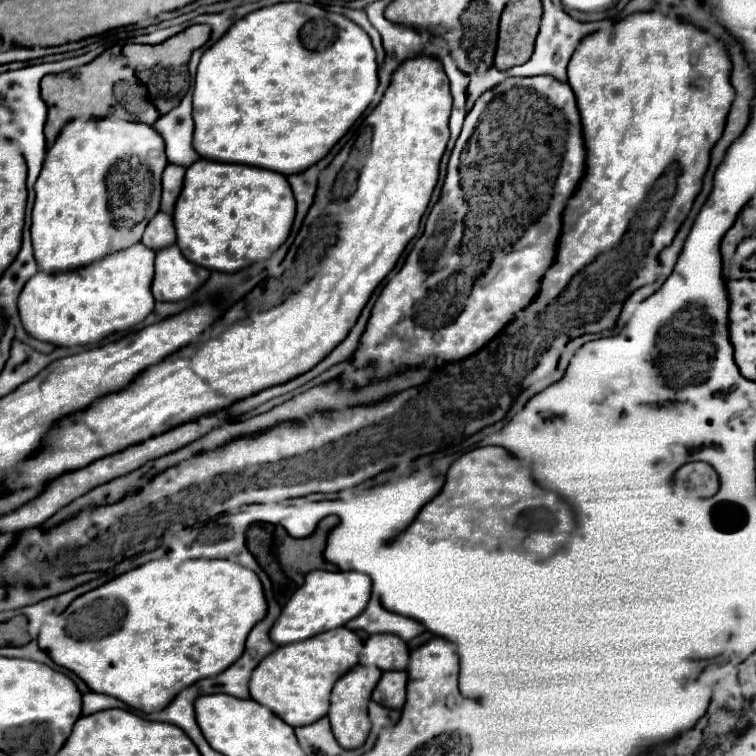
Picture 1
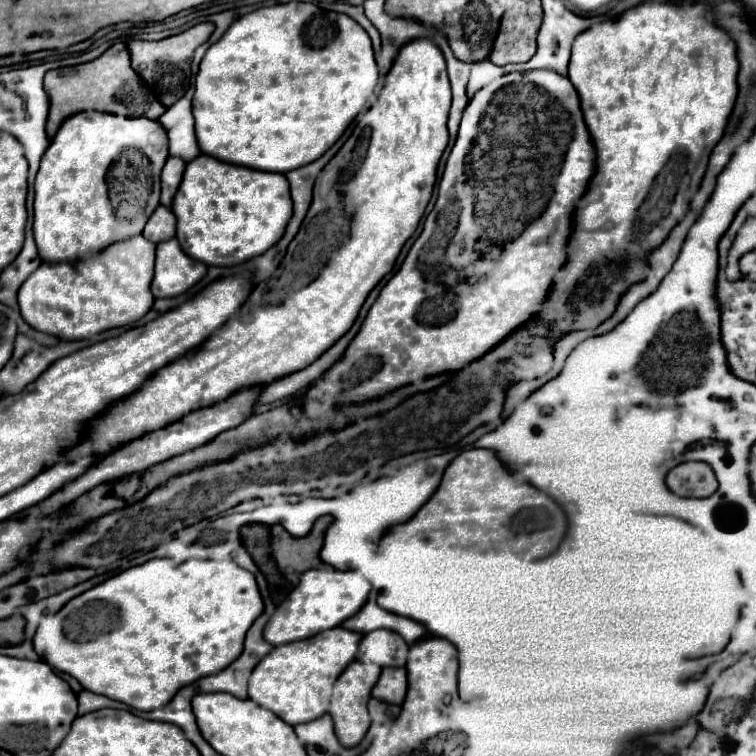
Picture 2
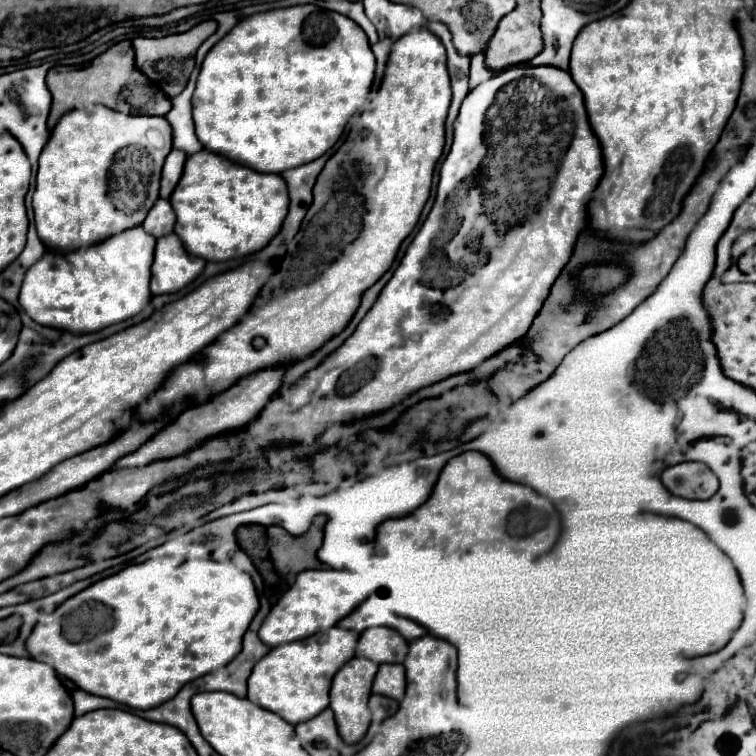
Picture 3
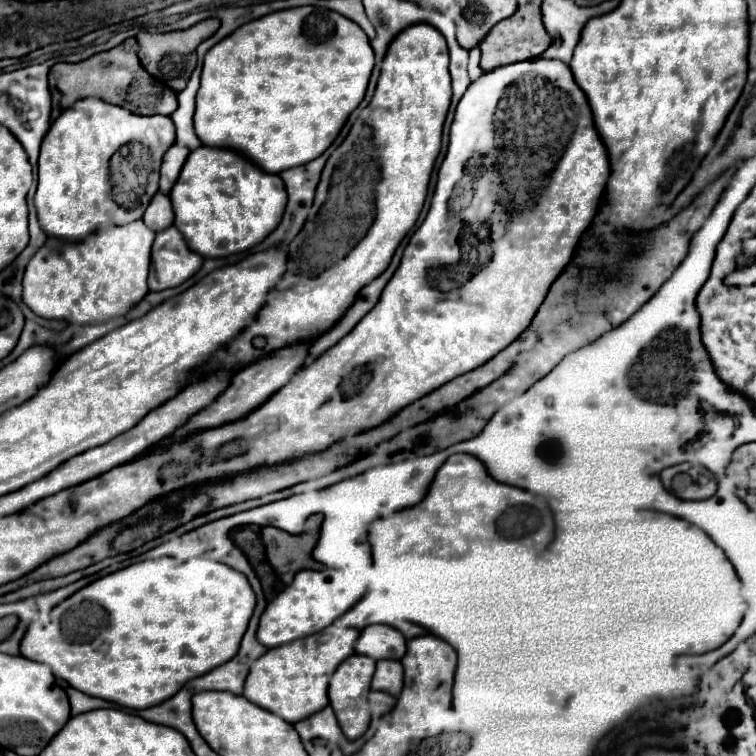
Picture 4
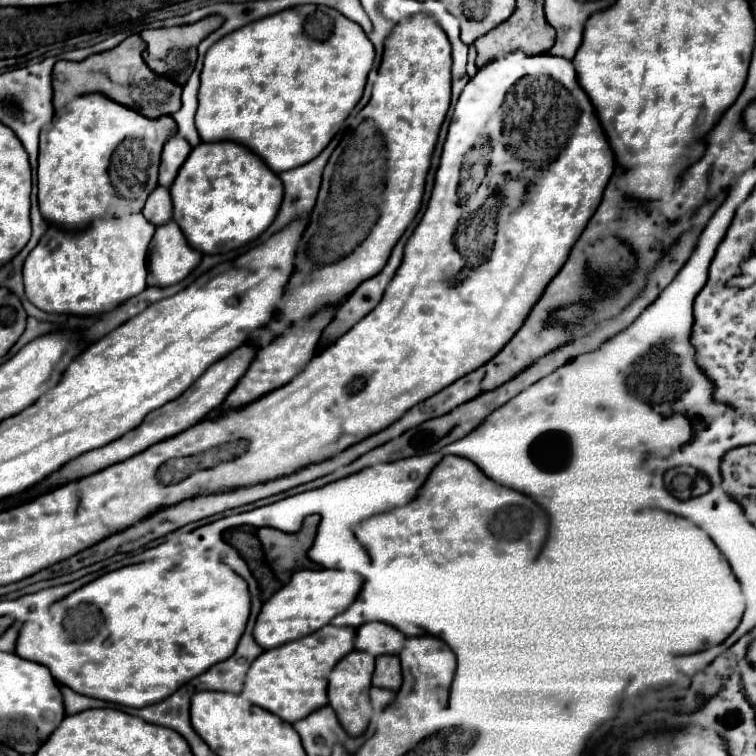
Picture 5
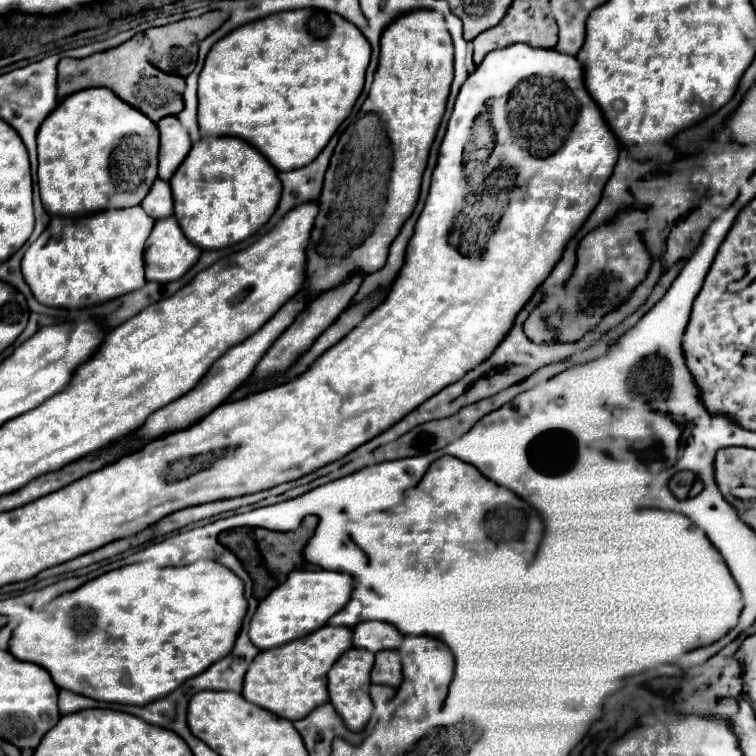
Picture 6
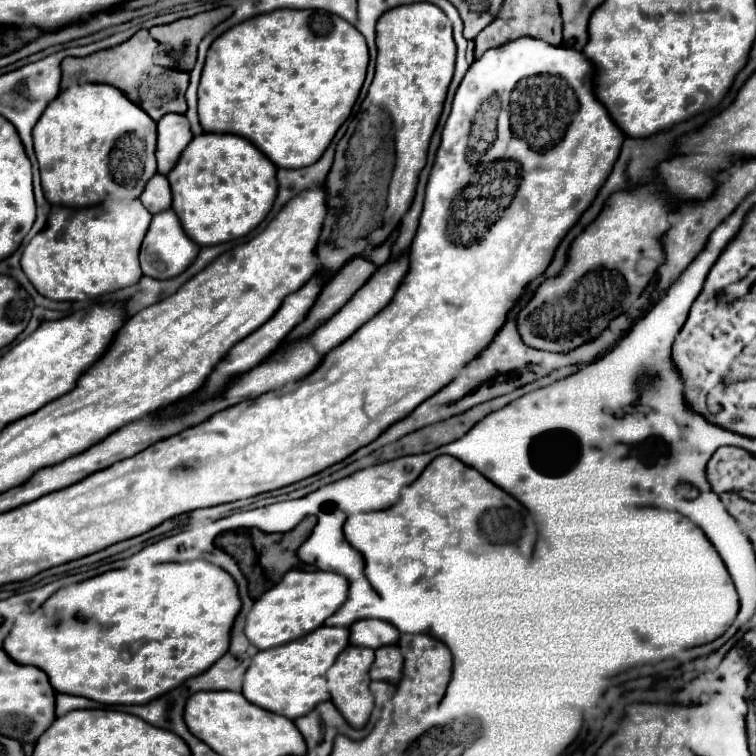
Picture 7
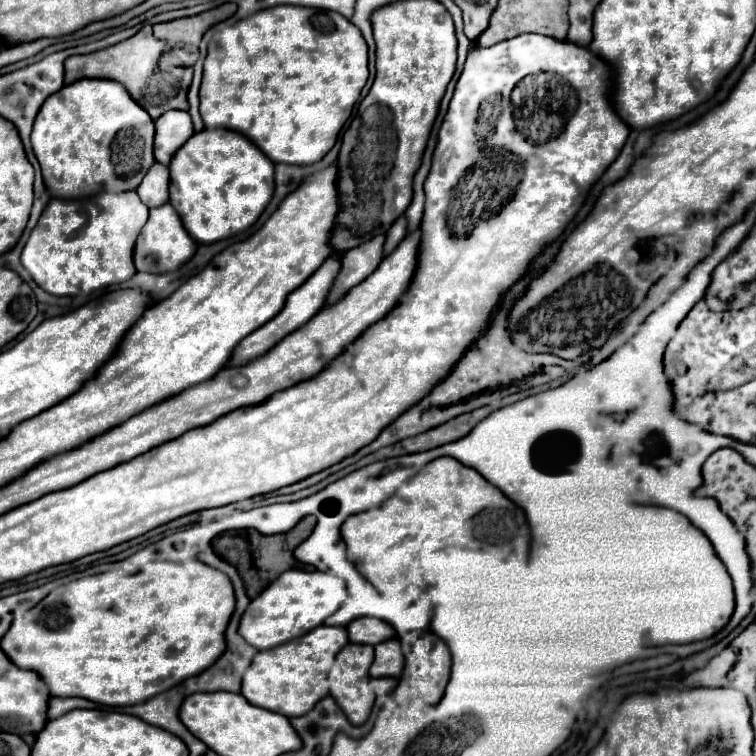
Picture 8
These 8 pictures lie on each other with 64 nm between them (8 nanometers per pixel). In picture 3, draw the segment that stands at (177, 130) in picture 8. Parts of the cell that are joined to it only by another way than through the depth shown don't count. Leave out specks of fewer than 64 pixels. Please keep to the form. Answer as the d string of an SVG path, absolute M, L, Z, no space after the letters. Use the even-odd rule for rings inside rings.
M172 150L166 156L164 168L162 168L162 182L160 182L160 198L170 198L172 190L176 188L182 170L184 170L184 162L186 162L186 154L182 150Z

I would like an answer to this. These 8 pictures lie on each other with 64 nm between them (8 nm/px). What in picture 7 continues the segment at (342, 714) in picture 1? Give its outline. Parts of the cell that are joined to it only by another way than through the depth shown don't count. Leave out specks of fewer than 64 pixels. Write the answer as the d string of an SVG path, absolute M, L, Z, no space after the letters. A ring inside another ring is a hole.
M348 646L344 652L340 652L334 666L328 670L328 686L330 686L332 702L344 714L346 722L352 728L362 728L368 722L370 712L374 708L374 696L368 688L370 686L368 670L372 662L374 662L374 650L368 650L364 646Z

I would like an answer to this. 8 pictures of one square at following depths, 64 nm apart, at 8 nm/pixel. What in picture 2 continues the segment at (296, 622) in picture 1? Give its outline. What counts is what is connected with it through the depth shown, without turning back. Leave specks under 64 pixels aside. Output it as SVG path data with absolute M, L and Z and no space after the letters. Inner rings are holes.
M306 570L300 576L298 586L278 604L276 614L272 614L264 626L262 636L268 644L280 646L296 640L306 640L318 632L336 628L366 604L368 592L370 582L354 570Z

